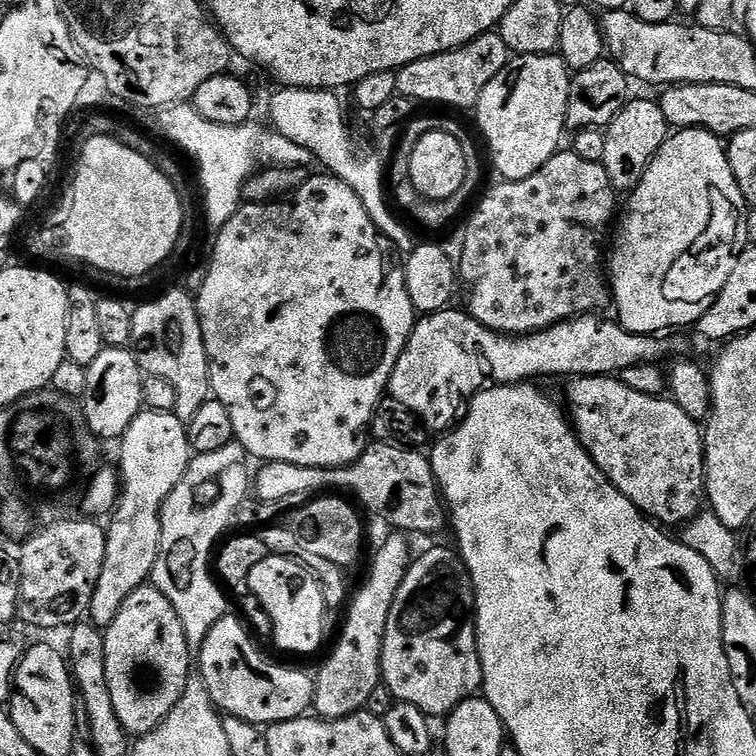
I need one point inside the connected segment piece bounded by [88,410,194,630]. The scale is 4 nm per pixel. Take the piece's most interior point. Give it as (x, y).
(155, 452)

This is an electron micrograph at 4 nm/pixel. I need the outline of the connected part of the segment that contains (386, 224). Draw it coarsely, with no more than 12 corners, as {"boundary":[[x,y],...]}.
{"boundary":[[283,87],[271,127],[361,198],[399,253],[414,240],[386,202],[382,162],[331,89]]}

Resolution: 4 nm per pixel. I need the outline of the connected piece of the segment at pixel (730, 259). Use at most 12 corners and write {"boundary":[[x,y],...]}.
{"boundary":[[673,131],[606,260],[615,319],[695,325],[749,243],[725,141]]}

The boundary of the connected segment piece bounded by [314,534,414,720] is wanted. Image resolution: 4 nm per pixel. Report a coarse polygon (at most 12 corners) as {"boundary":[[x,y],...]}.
{"boundary":[[392,534],[315,673],[317,717],[361,711],[381,684],[390,606],[414,551]]}

